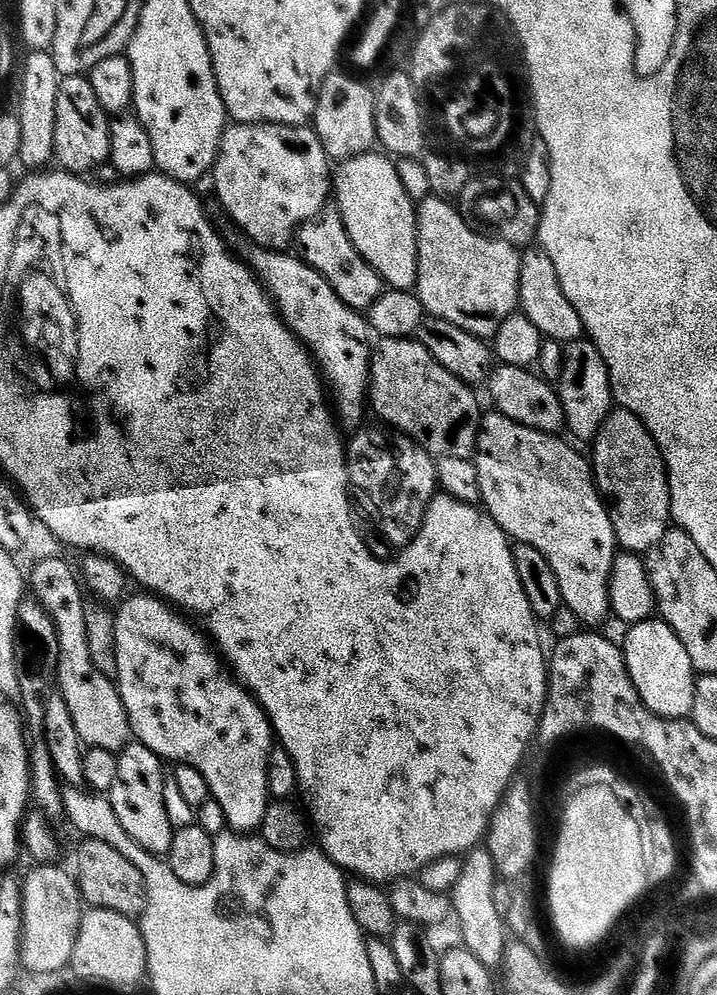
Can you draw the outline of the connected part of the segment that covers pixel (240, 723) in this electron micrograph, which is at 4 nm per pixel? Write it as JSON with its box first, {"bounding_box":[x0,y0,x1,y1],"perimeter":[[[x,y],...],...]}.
{"bounding_box":[114,594,274,834],"perimeter":[[[151,594],[139,595],[140,596],[129,595],[127,599],[115,609],[118,674],[116,675],[114,683],[116,687],[119,688],[120,697],[126,706],[126,714],[128,715],[130,726],[132,727],[132,735],[139,743],[146,745],[150,750],[154,750],[154,754],[158,754],[161,760],[165,762],[176,760],[175,763],[177,765],[188,764],[194,770],[198,770],[198,774],[202,774],[202,778],[206,778],[208,790],[214,804],[216,800],[217,806],[224,811],[224,816],[228,819],[227,827],[231,829],[231,831],[241,834],[255,833],[262,826],[264,815],[270,803],[268,794],[268,756],[272,753],[274,747],[274,733],[272,731],[272,724],[268,721],[268,715],[265,714],[255,696],[253,696],[243,684],[237,681],[235,675],[226,667],[223,659],[214,651],[209,637],[205,635],[191,619],[185,618],[175,607],[169,606],[158,596]]]}

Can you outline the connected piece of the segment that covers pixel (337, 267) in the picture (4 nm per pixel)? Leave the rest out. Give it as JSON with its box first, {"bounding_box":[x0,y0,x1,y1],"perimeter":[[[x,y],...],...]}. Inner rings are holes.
{"bounding_box":[294,206,386,313],"perimeter":[[[335,206],[325,207],[324,211],[296,230],[294,252],[315,272],[322,274],[322,278],[330,282],[338,298],[342,298],[346,306],[350,306],[358,313],[367,310],[386,290],[382,277],[368,265],[366,258],[362,258],[362,254],[354,246],[344,220],[340,216],[340,209]]]}

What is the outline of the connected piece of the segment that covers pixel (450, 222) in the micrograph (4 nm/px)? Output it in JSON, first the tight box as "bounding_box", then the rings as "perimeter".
{"bounding_box":[415,195,521,338],"perimeter":[[[431,195],[416,208],[418,238],[418,278],[415,293],[429,317],[445,320],[481,338],[495,336],[498,326],[517,311],[520,302],[521,253],[504,240],[494,240],[475,232],[447,199]]]}

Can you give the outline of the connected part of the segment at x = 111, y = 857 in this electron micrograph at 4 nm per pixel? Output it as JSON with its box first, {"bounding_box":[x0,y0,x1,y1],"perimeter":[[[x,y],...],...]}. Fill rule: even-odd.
{"bounding_box":[74,838,146,918],"perimeter":[[[87,838],[79,841],[76,848],[76,868],[74,875],[80,888],[80,899],[85,905],[102,910],[114,910],[114,914],[122,914],[139,918],[146,907],[146,882],[142,873],[130,862],[130,858],[122,858],[114,846],[106,846],[106,842],[98,842]]]}

